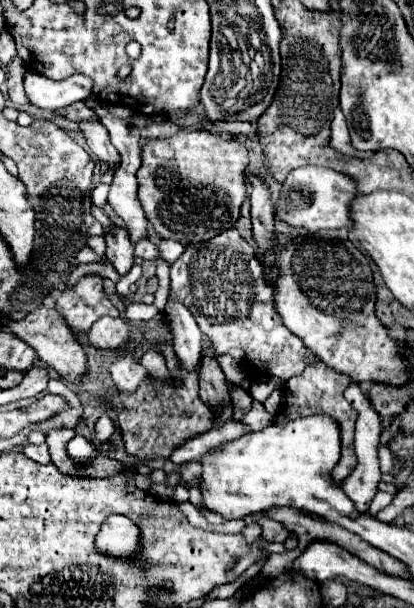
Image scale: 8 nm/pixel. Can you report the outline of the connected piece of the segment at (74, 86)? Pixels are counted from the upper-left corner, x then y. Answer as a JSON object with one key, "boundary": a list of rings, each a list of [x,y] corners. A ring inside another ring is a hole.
{"boundary":[[[33,71],[25,73],[25,95],[27,99],[41,109],[57,111],[75,101],[83,101],[91,97],[91,79],[85,75],[71,75],[69,79],[55,81],[45,79],[45,75],[37,75]]]}

